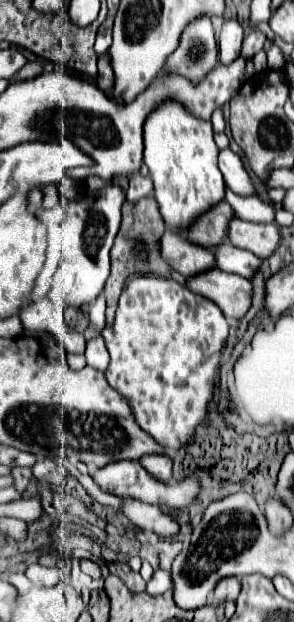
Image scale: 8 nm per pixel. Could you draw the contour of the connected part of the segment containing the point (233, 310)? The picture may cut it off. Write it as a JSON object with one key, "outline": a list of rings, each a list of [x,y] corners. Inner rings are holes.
{"outline":[[[218,267],[202,277],[186,279],[186,287],[198,295],[212,299],[228,319],[240,319],[250,307],[252,283],[236,273],[226,273]]]}

